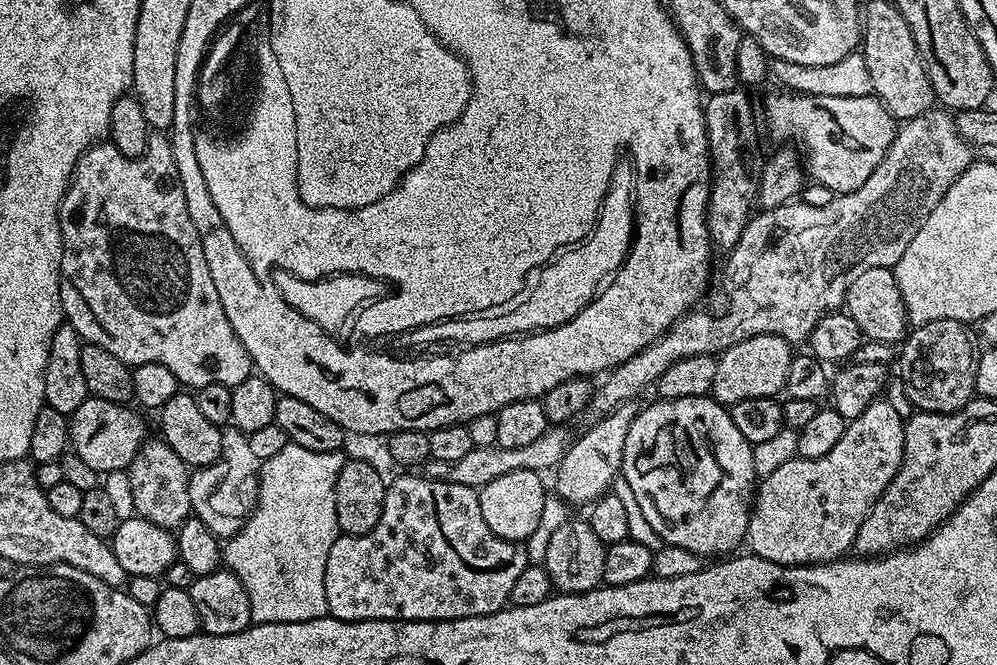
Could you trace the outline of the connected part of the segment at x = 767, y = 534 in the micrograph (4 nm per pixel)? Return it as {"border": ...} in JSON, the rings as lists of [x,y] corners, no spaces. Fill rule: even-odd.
{"border":[[[887,398],[875,400],[873,404],[866,406],[866,410],[862,410],[862,414],[858,414],[858,418],[845,423],[842,438],[838,438],[838,442],[835,444],[834,450],[830,450],[830,454],[822,454],[822,458],[814,458],[813,460],[803,458],[791,460],[786,462],[786,466],[778,466],[778,470],[774,470],[774,474],[763,477],[755,489],[752,514],[748,517],[746,544],[747,547],[752,547],[749,548],[751,555],[758,558],[766,558],[766,562],[778,562],[786,566],[794,566],[795,564],[829,564],[832,560],[841,559],[847,553],[844,551],[849,551],[852,548],[854,538],[858,534],[858,526],[862,526],[866,514],[870,514],[870,510],[874,506],[876,499],[882,494],[882,490],[886,490],[886,486],[890,486],[894,474],[898,474],[898,466],[904,457],[904,422],[905,417],[903,415],[900,416],[899,410]]]}

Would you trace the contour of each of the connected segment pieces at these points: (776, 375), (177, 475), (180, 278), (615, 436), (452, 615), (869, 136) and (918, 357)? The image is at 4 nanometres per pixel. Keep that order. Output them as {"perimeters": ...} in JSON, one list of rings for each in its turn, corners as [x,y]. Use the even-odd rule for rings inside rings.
{"perimeters":[[[[758,334],[754,338],[746,338],[719,353],[710,394],[725,406],[745,401],[746,398],[777,397],[778,392],[785,391],[793,355],[791,344],[780,336]]],[[[162,438],[145,439],[138,454],[134,454],[128,463],[128,492],[132,495],[131,511],[146,522],[154,522],[154,526],[162,526],[169,530],[179,529],[180,525],[193,515],[190,502],[190,469],[187,464],[170,450],[170,446]]],[[[149,135],[144,155],[138,158],[126,158],[111,142],[101,142],[87,148],[78,158],[72,180],[68,183],[68,189],[60,203],[60,233],[64,239],[60,267],[60,304],[64,307],[67,323],[72,324],[74,330],[78,330],[81,341],[102,346],[102,350],[110,350],[114,358],[129,366],[158,362],[166,366],[166,370],[170,370],[170,374],[174,374],[179,384],[188,390],[211,384],[221,384],[231,389],[238,382],[246,382],[246,378],[253,375],[254,365],[250,354],[238,338],[234,326],[230,326],[230,318],[226,318],[226,310],[222,310],[222,298],[218,298],[214,278],[210,278],[210,270],[206,267],[202,238],[198,238],[198,230],[194,230],[194,222],[190,222],[190,214],[186,210],[186,194],[182,194],[182,178],[178,178],[172,142],[167,135]]],[[[639,399],[622,402],[606,418],[595,421],[580,437],[573,439],[568,453],[554,470],[556,492],[568,504],[591,505],[599,496],[605,495],[615,485],[624,466],[626,434],[630,434],[630,422],[640,413],[642,407]]],[[[400,474],[387,481],[384,489],[384,505],[382,518],[378,518],[378,526],[370,530],[370,534],[361,536],[337,535],[334,546],[330,546],[330,554],[326,558],[326,602],[328,615],[336,620],[461,620],[471,616],[489,616],[500,611],[508,604],[510,590],[514,590],[514,582],[522,575],[530,563],[528,552],[523,543],[498,538],[486,526],[482,519],[482,506],[477,489],[467,488],[461,484],[452,484],[449,480],[430,480],[423,474]]],[[[780,90],[777,96],[772,96],[765,102],[764,108],[762,104],[762,116],[772,123],[772,132],[780,139],[780,142],[784,142],[787,136],[797,136],[798,139],[804,143],[802,147],[803,155],[806,157],[806,172],[809,177],[815,183],[826,186],[834,194],[841,192],[853,192],[858,190],[858,186],[862,186],[862,182],[866,182],[866,178],[870,178],[870,174],[874,174],[874,170],[878,166],[878,162],[882,162],[882,158],[886,158],[886,154],[890,150],[890,146],[894,142],[896,137],[896,130],[898,127],[898,121],[896,121],[890,113],[886,110],[886,106],[877,100],[875,95],[863,96],[862,98],[830,98],[829,96],[805,96],[803,94],[793,94],[788,90]]],[[[935,320],[917,324],[900,348],[900,384],[913,409],[950,414],[960,412],[976,396],[977,337],[963,320]]]]}

